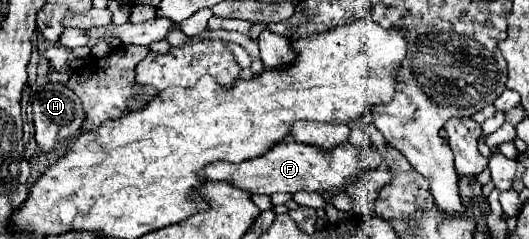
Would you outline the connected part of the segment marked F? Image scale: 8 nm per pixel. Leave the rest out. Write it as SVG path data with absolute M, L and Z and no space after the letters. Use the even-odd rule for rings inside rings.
M368 140L370 150L362 152L354 144L344 142L334 148L320 148L312 144L302 144L302 142L280 142L276 144L270 152L264 156L258 156L248 162L240 164L230 164L230 162L218 162L206 166L202 170L202 176L206 180L226 180L236 184L242 190L248 190L252 194L276 194L276 192L324 192L330 188L338 188L344 182L352 180L354 174L360 174L362 170L376 170L384 166L382 154L374 148L374 144Z

